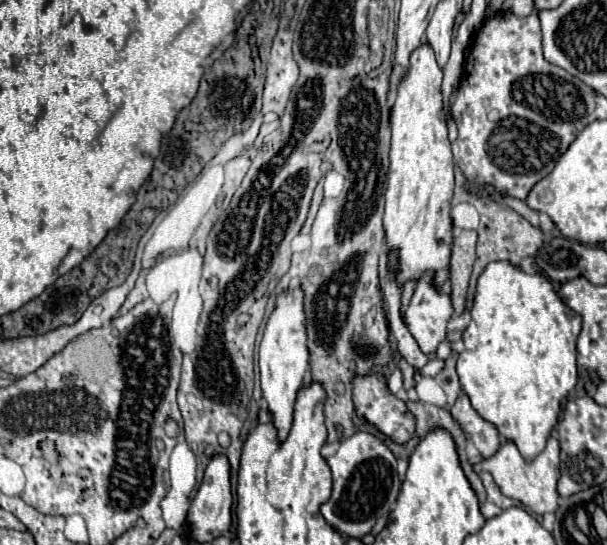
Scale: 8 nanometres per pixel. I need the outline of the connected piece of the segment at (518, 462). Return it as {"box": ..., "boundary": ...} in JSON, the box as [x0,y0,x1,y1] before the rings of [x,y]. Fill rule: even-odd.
{"box":[481,437,559,515],"boundary":[[[549,437],[547,447],[543,453],[539,453],[531,463],[527,463],[517,447],[511,441],[503,441],[499,451],[481,463],[481,469],[489,471],[501,489],[505,497],[521,501],[525,507],[529,507],[537,515],[553,513],[559,507],[559,493],[557,493],[557,481],[559,481],[559,443],[555,437]]]}

